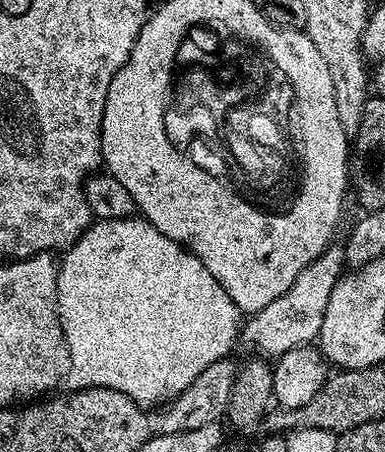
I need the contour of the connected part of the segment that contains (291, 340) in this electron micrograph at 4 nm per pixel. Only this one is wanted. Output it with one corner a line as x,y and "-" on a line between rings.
344,247
326,248
315,262
302,270
295,282
291,282
291,290
287,290
287,294
275,298
271,306
263,306
263,310
252,313
242,323
239,329
240,347
261,358
276,358
287,354
287,350
312,345
321,335
327,301
331,299
331,290
335,290
335,282
341,278
346,264

